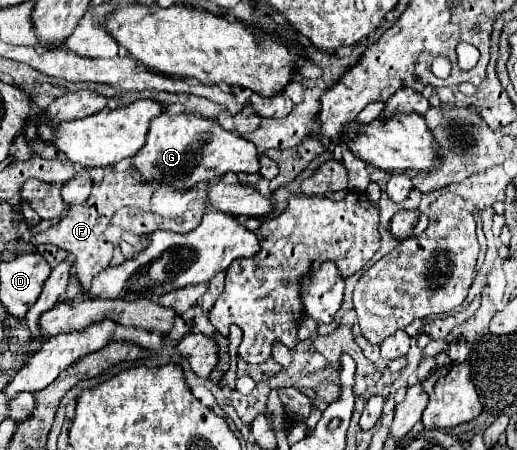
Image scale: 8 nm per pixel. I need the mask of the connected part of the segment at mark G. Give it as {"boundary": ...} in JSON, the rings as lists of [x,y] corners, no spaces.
{"boundary":[[[164,114],[152,120],[146,146],[132,158],[132,162],[146,180],[172,184],[178,190],[188,190],[200,182],[220,178],[226,172],[258,172],[260,168],[258,152],[252,142],[194,114]]]}

